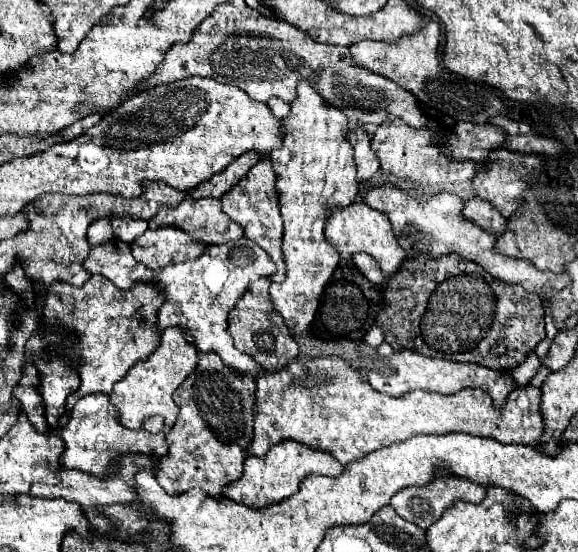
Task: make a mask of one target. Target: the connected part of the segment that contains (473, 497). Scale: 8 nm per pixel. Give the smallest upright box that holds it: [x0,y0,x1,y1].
[391,474,487,530]

